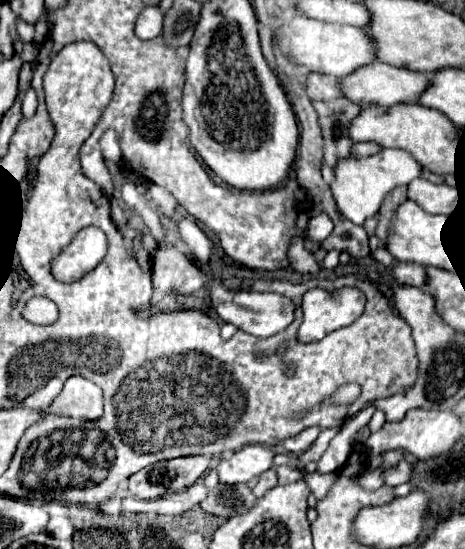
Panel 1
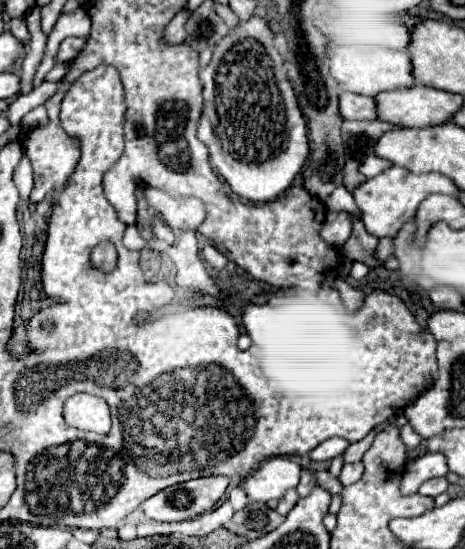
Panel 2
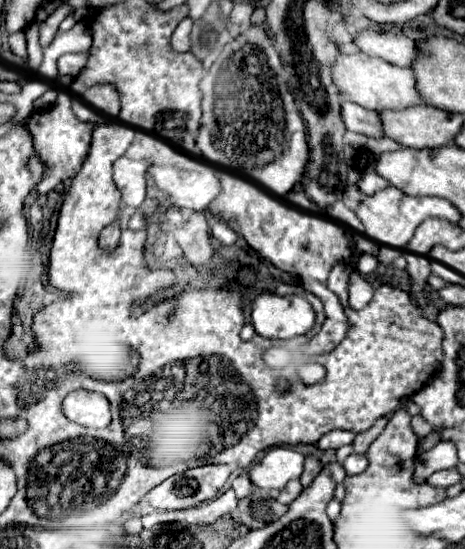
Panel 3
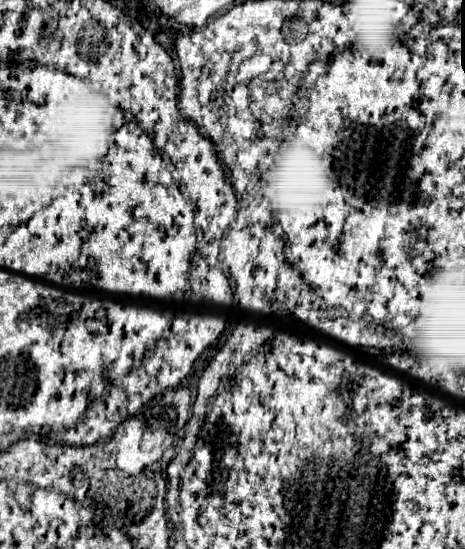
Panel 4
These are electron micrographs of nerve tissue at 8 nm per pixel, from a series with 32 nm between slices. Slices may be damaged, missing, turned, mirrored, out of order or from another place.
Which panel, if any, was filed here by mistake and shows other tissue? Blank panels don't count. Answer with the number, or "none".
4

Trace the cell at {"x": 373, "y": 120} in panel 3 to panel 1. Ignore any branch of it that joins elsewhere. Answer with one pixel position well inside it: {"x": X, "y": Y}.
{"x": 320, "y": 86}

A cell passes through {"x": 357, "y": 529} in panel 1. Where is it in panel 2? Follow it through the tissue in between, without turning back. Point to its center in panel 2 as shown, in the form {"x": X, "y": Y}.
{"x": 439, "y": 531}

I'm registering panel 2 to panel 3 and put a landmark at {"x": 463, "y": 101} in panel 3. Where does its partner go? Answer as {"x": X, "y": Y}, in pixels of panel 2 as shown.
{"x": 464, "y": 84}

